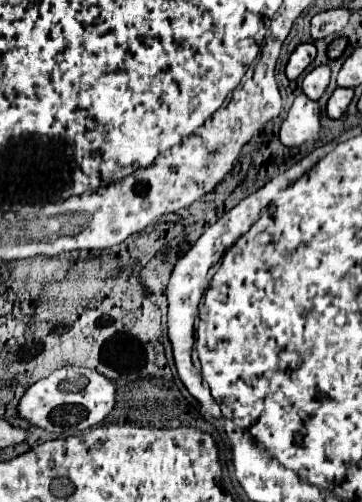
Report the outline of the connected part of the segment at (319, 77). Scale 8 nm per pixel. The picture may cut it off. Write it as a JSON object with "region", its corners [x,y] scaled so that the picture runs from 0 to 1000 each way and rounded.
{"region":[[[903,129],[870,133],[870,137],[865,137],[859,145],[848,145],[843,157],[837,157],[837,185],[843,185],[848,193],[859,193],[865,201],[876,201],[876,197],[898,185],[898,177],[903,177],[903,169],[909,169],[909,149],[914,149],[914,141],[909,141]]]}

